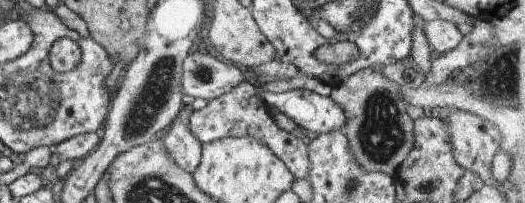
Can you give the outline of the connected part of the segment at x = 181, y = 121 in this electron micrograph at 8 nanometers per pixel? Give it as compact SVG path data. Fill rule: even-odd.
M183 106L179 116L160 135L169 156L188 171L192 171L200 163L203 148L203 144L189 130L191 112L194 112L191 106Z

